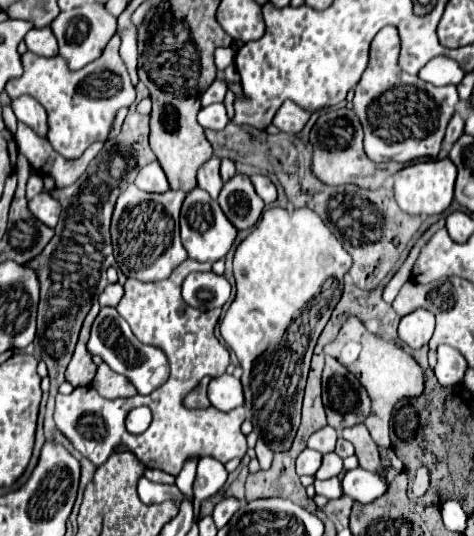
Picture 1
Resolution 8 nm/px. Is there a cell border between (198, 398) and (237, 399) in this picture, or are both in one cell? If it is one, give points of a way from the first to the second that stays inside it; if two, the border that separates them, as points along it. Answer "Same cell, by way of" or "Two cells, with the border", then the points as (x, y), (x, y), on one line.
Two cells, with the border (212, 406), (207, 391), (209, 383), (211, 383), (213, 377)

